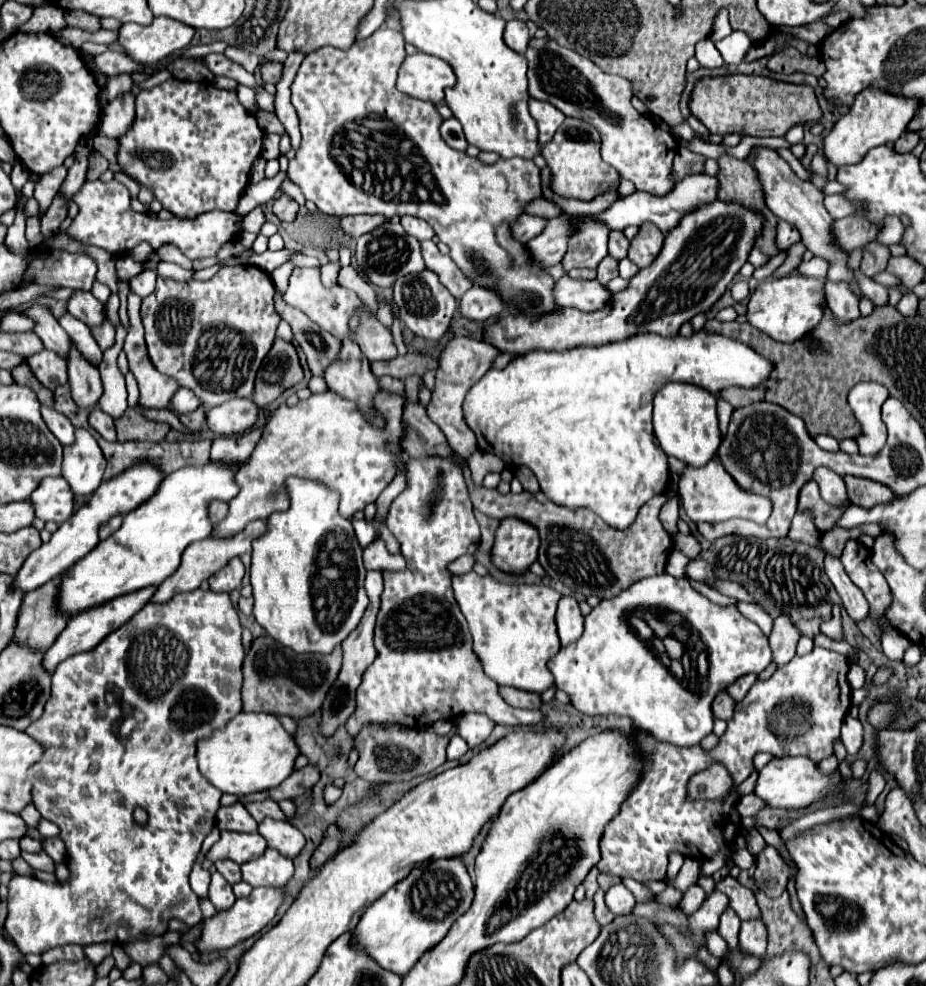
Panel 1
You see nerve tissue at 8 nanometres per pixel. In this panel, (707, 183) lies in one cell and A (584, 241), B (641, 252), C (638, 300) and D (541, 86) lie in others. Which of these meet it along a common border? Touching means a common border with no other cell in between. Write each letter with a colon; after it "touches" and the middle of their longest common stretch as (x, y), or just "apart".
A: touches (602, 222)
B: touches (653, 225)
C: touches (689, 212)
D: touches (657, 194)

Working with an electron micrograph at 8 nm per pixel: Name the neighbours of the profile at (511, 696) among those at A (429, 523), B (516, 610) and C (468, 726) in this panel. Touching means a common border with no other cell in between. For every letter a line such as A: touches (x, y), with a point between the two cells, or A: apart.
A: touches (513, 706)
B: touches (519, 689)
C: apart

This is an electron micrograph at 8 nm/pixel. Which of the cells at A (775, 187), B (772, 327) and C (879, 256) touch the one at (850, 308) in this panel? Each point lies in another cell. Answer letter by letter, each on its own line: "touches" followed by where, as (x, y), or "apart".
A: touches (848, 286)
B: touches (825, 292)
C: apart

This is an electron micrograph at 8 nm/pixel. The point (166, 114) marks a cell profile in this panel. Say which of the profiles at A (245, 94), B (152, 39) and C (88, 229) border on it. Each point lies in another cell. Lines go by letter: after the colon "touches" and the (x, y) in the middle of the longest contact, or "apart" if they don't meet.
A: touches (242, 104)
B: apart
C: touches (204, 213)

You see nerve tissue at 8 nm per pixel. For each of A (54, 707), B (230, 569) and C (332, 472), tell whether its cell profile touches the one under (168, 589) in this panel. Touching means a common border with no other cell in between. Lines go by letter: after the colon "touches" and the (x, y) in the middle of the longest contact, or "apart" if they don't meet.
A: touches (172, 596)
B: touches (223, 566)
C: touches (228, 535)

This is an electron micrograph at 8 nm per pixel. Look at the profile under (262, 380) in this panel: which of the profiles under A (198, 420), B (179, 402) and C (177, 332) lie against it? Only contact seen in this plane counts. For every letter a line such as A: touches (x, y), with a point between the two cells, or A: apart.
A: apart
B: apart
C: touches (260, 367)

